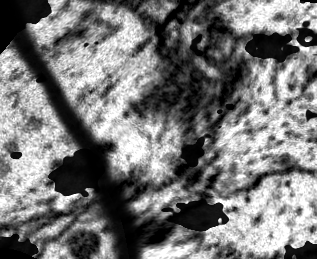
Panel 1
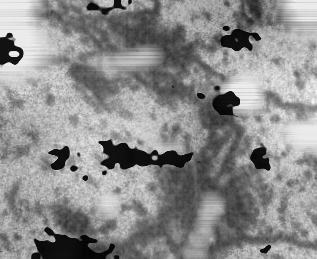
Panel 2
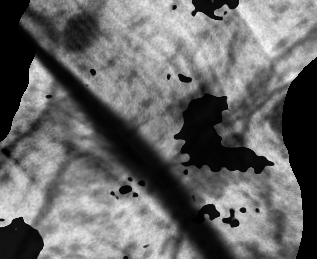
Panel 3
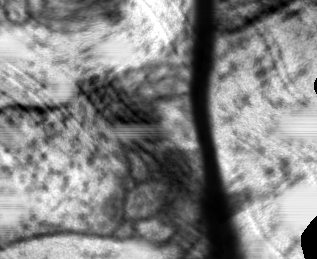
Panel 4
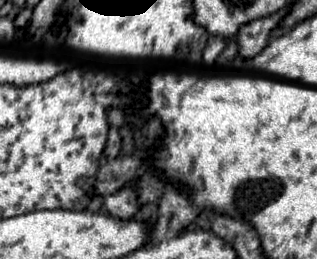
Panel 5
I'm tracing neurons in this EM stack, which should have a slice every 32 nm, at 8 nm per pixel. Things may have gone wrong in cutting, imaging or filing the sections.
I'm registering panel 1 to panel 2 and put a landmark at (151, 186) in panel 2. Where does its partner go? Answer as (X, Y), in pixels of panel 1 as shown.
(134, 80)

